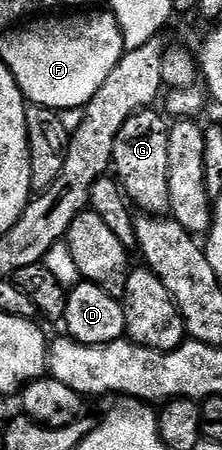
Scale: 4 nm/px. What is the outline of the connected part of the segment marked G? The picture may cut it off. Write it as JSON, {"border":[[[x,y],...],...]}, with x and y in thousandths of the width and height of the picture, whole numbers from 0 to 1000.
{"border":[[[703,244],[604,253],[559,273],[550,289],[532,289],[532,307],[514,307],[514,389],[541,402],[581,447],[671,480],[739,480],[766,473],[766,276],[734,256],[725,258]]]}

